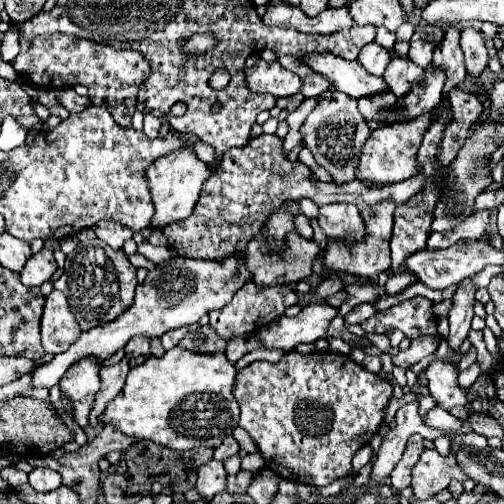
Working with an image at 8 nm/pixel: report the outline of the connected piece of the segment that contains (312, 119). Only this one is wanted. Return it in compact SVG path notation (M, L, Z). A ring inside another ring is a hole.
M322 93L318 107L306 117L300 127L304 145L312 151L316 163L332 177L336 185L344 185L356 179L356 165L360 157L360 149L364 141L370 137L372 129L368 127L366 119L360 115L356 107L356 99L348 97L346 93Z

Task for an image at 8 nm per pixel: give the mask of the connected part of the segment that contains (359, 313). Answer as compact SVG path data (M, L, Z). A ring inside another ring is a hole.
M356 305L345 317L344 321L351 325L360 325L366 321L370 315L374 315L376 309L372 305Z

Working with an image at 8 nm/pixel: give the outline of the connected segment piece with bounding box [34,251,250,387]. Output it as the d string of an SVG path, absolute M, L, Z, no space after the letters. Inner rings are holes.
M238 251L234 257L228 257L222 263L188 259L188 257L174 257L166 263L160 263L154 271L148 273L146 281L136 287L136 301L132 301L132 309L124 309L124 313L120 313L120 317L116 317L116 321L110 321L108 325L100 325L96 329L84 331L80 339L70 345L70 349L56 355L52 361L40 365L34 371L34 387L56 385L60 377L68 371L68 367L86 355L108 359L118 349L124 349L124 345L134 335L146 335L154 339L170 329L200 321L200 317L208 311L224 307L234 297L234 293L244 285L244 281L250 279L250 273L238 261L240 255L242 253Z

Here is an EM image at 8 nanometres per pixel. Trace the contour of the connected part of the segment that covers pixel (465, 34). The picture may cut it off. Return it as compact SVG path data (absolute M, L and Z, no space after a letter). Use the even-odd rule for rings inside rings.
M474 27L462 29L462 51L466 55L466 69L472 75L480 75L482 69L488 65L488 49L484 43L484 37Z

